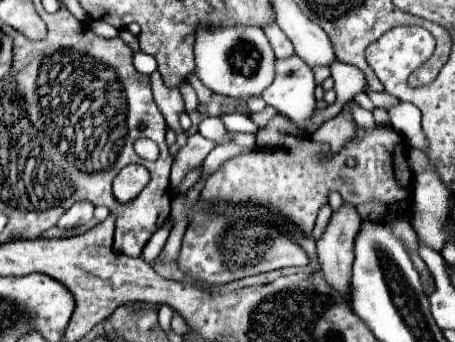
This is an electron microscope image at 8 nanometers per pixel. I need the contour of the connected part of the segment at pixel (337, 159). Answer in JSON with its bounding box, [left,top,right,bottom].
[201,124,413,234]

